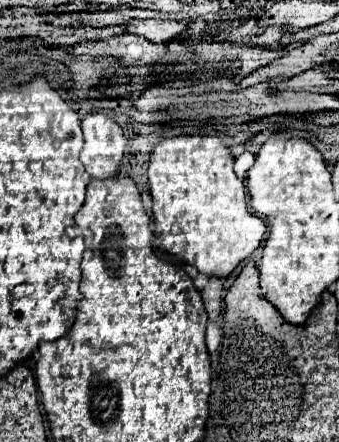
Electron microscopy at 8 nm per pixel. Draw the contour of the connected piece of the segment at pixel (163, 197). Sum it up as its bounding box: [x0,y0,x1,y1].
[149,135,267,277]

